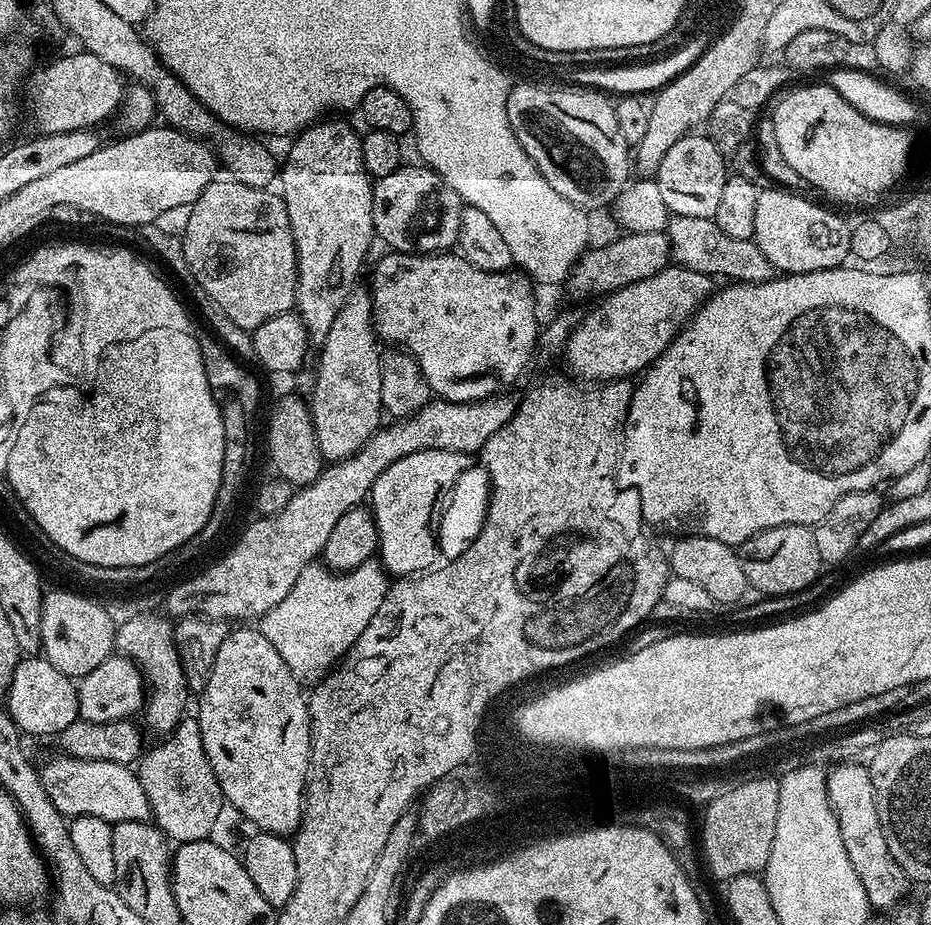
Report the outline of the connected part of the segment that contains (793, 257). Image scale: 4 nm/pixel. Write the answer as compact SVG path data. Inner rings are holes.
M771 186L758 194L758 207L754 209L754 239L756 245L770 258L777 273L817 272L841 267L849 259L852 250L852 230L849 221L844 221L836 212L804 200L803 195L789 192L779 186Z

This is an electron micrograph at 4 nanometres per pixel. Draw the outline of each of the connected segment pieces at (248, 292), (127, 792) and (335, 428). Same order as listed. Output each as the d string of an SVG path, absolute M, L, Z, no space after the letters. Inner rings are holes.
M213 178L206 186L206 190L202 190L200 197L187 209L188 221L184 224L184 232L182 231L186 262L189 263L191 279L196 280L197 286L217 304L218 307L216 308L220 314L230 318L237 326L247 330L255 330L258 326L262 326L262 322L270 322L270 318L274 318L283 312L291 312L296 308L296 288L300 278L300 271L296 268L296 243L290 230L290 218L284 205L283 195L277 194L275 191L272 193L272 190L268 188L246 186L242 182L231 178L220 179Z
M55 754L39 769L42 786L50 802L58 806L65 818L93 816L115 825L120 822L147 821L151 817L146 790L142 790L139 775L129 765L118 762L94 762L73 756Z
M356 287L346 298L346 306L334 318L321 344L320 369L316 372L310 407L318 450L325 461L335 462L353 456L382 426L382 348L372 319L372 293L367 287Z

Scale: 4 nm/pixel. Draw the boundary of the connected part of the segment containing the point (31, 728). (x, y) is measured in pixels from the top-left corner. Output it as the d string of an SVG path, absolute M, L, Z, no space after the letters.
M29 656L21 659L20 665L14 670L14 678L8 687L6 707L25 737L56 738L80 715L77 687L77 681L73 677L62 674L62 670L58 670L48 660L40 656Z

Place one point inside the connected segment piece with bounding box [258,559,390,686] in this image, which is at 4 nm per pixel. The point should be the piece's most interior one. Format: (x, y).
(315, 625)

